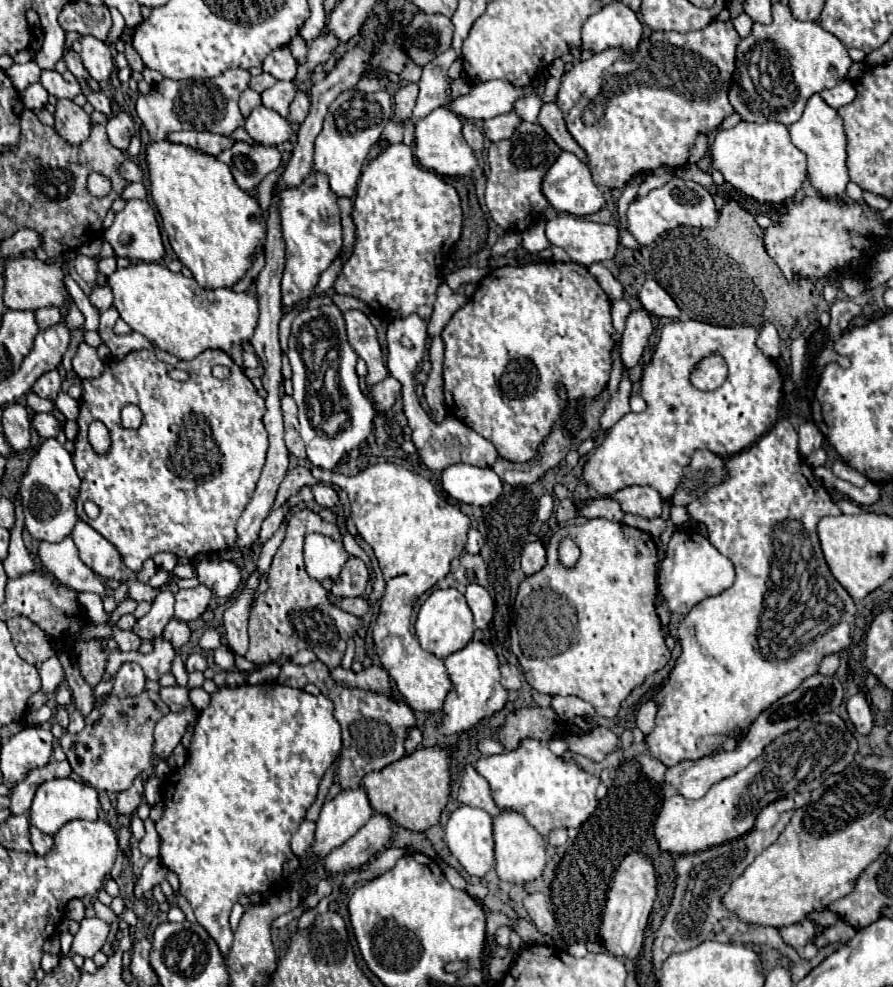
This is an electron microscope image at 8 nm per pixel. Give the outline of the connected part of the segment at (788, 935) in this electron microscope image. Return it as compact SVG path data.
M807 918L801 920L799 924L779 928L779 932L781 932L781 938L785 940L785 944L789 944L795 950L801 950L807 942L813 942L815 940L815 926Z

